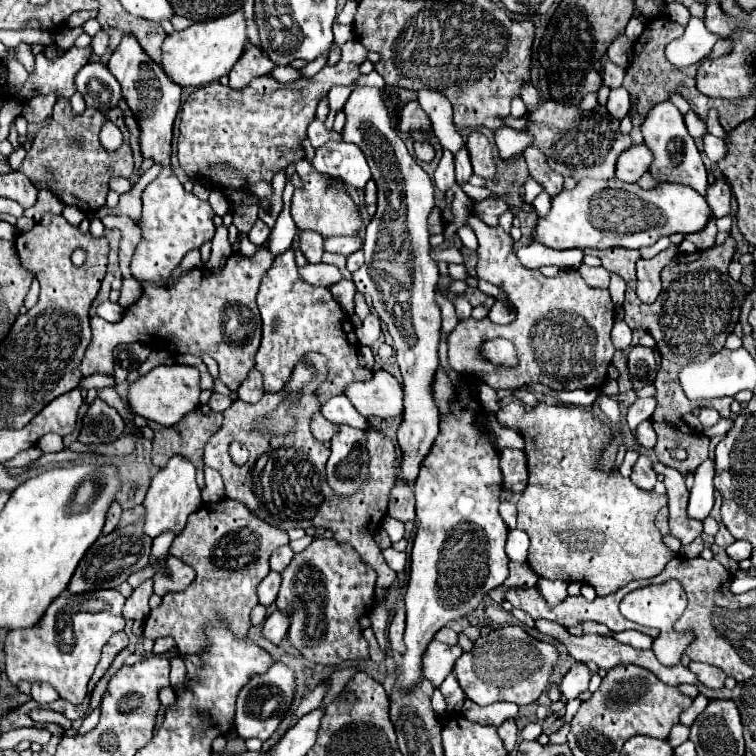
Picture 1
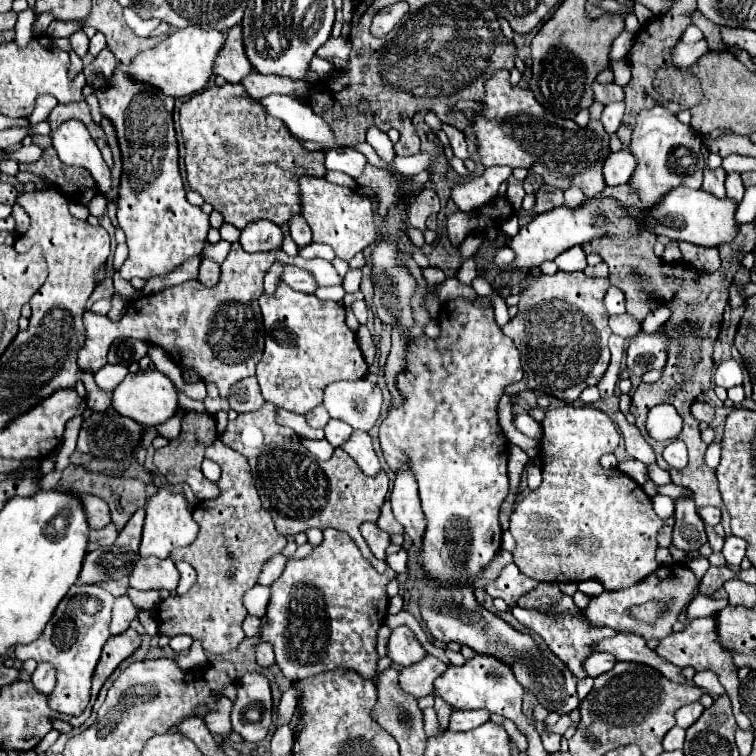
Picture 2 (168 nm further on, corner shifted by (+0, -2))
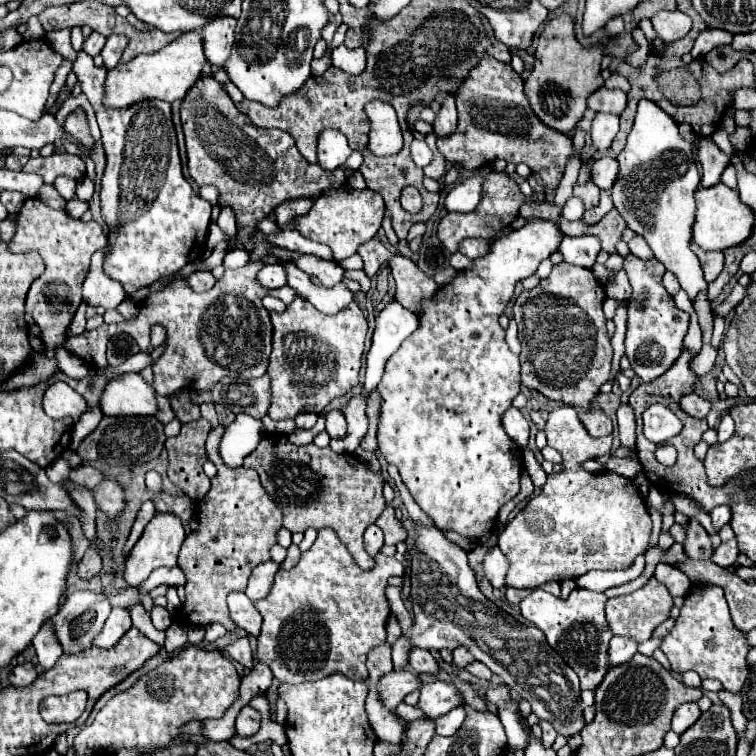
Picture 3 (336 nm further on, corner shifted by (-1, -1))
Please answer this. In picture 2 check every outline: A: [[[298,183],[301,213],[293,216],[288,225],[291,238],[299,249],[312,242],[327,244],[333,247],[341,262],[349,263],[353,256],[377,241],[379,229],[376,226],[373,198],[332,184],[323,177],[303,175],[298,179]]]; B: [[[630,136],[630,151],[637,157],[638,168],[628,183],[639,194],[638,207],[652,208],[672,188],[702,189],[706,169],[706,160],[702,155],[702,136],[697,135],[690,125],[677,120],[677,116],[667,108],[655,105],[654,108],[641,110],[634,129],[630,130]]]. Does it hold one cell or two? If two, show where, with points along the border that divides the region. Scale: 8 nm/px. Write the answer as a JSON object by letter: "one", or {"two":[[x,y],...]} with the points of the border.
{"A":{"two":[[300,214],[308,225],[313,241]]},"B":"one"}

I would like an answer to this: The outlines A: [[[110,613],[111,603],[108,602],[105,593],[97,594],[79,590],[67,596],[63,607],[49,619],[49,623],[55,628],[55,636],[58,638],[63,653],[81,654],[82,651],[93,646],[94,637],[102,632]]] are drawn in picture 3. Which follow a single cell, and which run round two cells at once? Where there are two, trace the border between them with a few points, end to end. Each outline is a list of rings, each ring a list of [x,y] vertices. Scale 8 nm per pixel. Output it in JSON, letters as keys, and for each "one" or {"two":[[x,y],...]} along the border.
{"A":"one"}

